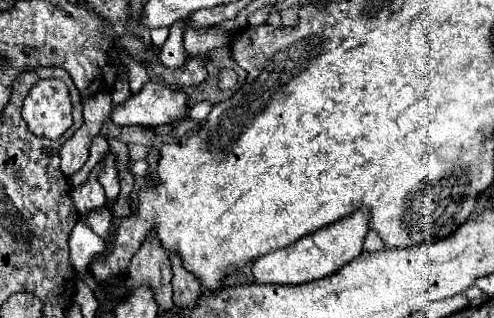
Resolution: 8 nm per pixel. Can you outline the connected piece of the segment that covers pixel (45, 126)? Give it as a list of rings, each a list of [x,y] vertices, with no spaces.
[[[44,79],[34,85],[30,95],[24,99],[22,117],[24,121],[30,121],[30,129],[38,137],[50,139],[60,137],[62,131],[72,125],[70,111],[70,95],[64,81]]]

